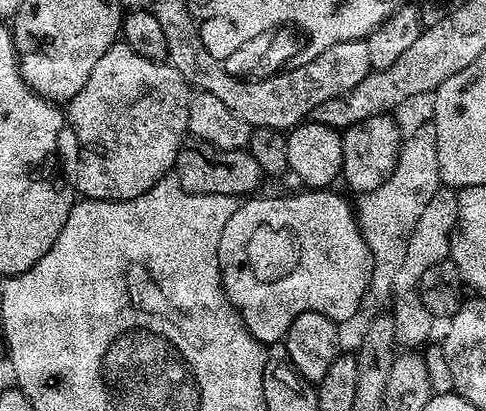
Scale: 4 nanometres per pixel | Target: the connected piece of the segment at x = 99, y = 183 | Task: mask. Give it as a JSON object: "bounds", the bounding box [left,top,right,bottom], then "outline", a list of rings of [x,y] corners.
{"bounds":[67,43,191,201],"outline":[[[124,43],[112,45],[95,63],[83,91],[67,102],[67,125],[77,136],[81,162],[77,165],[75,189],[82,198],[91,201],[126,201],[143,195],[155,183],[174,172],[177,157],[190,136],[187,111],[191,86],[174,65],[164,61],[143,59]]]}

